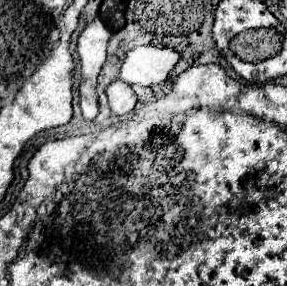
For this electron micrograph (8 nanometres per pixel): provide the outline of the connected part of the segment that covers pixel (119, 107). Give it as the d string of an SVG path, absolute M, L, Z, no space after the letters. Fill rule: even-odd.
M114 80L112 84L106 86L106 96L108 96L112 112L118 116L132 112L134 104L136 104L134 90L126 82L120 82L120 80Z

